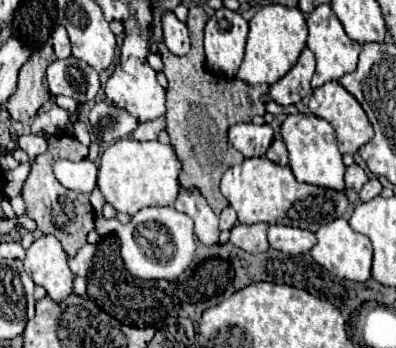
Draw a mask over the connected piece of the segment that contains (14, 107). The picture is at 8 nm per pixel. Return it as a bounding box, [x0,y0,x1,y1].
[5,45,55,121]

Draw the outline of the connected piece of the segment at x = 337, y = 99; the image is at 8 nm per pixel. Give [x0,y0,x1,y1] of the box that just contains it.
[309,81,373,155]

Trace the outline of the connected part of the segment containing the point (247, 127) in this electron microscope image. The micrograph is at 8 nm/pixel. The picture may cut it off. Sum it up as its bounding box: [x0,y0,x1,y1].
[229,123,275,157]

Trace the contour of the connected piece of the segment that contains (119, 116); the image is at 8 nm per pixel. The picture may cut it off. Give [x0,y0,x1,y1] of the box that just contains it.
[89,101,139,143]

